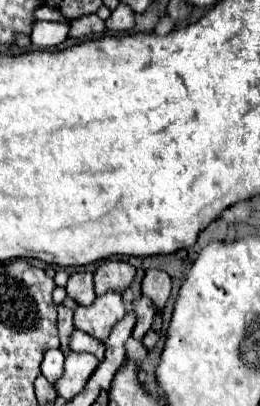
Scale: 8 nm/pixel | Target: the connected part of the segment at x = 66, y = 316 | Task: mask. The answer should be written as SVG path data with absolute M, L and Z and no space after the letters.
M59 304L57 306L59 312L59 336L61 336L61 350L69 350L69 334L73 330L73 310Z

